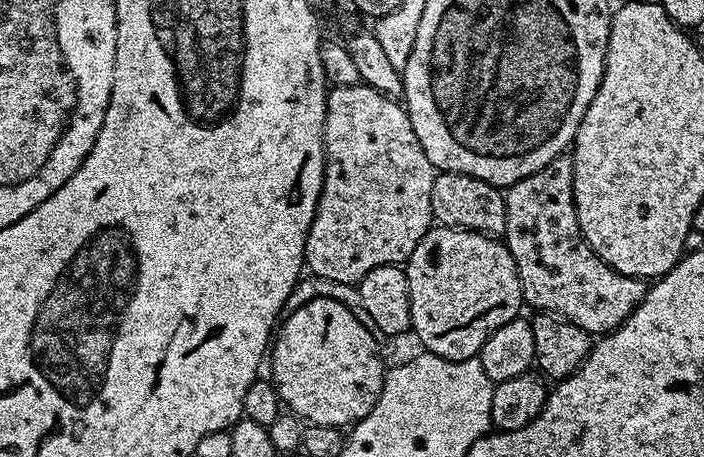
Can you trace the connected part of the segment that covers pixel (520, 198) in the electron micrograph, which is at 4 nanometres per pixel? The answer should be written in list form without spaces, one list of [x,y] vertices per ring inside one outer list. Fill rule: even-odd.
[[[561,154],[554,157],[542,170],[522,178],[507,189],[506,226],[503,239],[516,263],[518,278],[522,286],[524,303],[540,314],[551,314],[559,319],[586,330],[590,334],[607,334],[616,329],[642,302],[649,285],[641,277],[627,276],[614,270],[605,260],[598,258],[584,240],[580,223],[576,221],[576,203],[572,193],[572,158]]]

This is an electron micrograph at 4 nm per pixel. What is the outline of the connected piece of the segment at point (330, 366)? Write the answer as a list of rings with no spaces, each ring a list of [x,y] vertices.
[[[316,296],[313,300],[306,301],[301,308],[296,308],[292,313],[290,312],[291,311],[283,317],[282,323],[279,325],[278,331],[275,333],[274,343],[270,348],[270,364],[272,360],[272,373],[270,373],[270,379],[272,385],[276,388],[276,393],[280,395],[281,405],[288,407],[289,404],[289,406],[292,407],[289,409],[291,409],[295,415],[299,416],[301,421],[307,422],[308,424],[334,426],[339,429],[343,429],[345,427],[344,424],[348,424],[347,426],[355,426],[355,424],[362,418],[366,418],[366,414],[370,414],[370,410],[374,410],[374,406],[378,402],[378,398],[384,389],[386,364],[383,364],[383,362],[380,361],[380,348],[376,345],[377,337],[374,335],[373,329],[369,327],[359,315],[356,317],[342,301],[331,300],[328,296]]]

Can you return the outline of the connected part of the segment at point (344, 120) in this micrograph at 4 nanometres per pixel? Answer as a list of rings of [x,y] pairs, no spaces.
[[[366,83],[354,86],[333,87],[328,93],[326,102],[326,118],[324,119],[324,185],[318,198],[318,206],[314,214],[314,222],[307,228],[308,237],[304,247],[304,262],[307,271],[321,276],[324,280],[333,280],[336,284],[359,285],[360,280],[370,274],[378,266],[387,264],[403,265],[414,254],[414,246],[433,227],[432,207],[430,206],[430,190],[434,186],[438,172],[432,167],[430,158],[426,158],[426,150],[418,142],[418,134],[414,134],[414,126],[408,117],[408,109],[399,99],[382,94]]]

